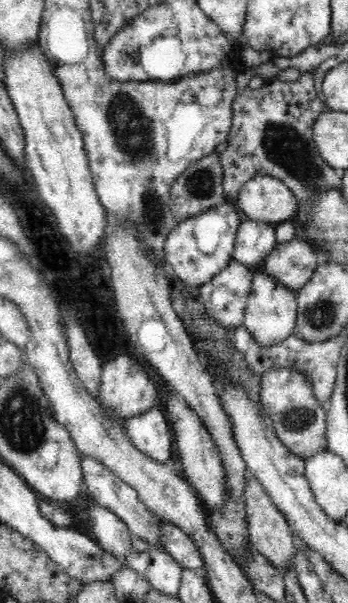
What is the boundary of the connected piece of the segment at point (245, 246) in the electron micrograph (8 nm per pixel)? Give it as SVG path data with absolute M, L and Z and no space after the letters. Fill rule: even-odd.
M243 219L239 224L232 259L252 268L258 268L277 245L276 225L264 221Z

